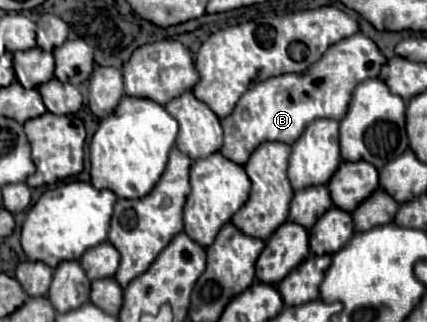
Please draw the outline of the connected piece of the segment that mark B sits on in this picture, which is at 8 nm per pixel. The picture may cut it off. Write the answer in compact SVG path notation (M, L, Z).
M358 31L352 37L338 41L338 45L332 45L304 75L284 73L256 83L240 97L234 111L222 119L224 145L220 153L238 165L244 165L252 151L264 141L282 141L292 145L310 121L320 117L340 121L348 111L356 85L364 79L378 77L384 63L386 57L380 53L376 43Z

